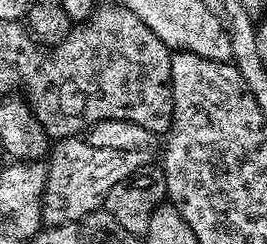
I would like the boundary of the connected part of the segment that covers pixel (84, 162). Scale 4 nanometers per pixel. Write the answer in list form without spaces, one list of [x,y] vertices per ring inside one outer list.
[[[81,136],[62,138],[47,158],[49,171],[41,201],[41,221],[46,227],[80,223],[94,210],[102,209],[107,192],[147,162],[146,151],[123,152],[115,148],[95,148]]]

